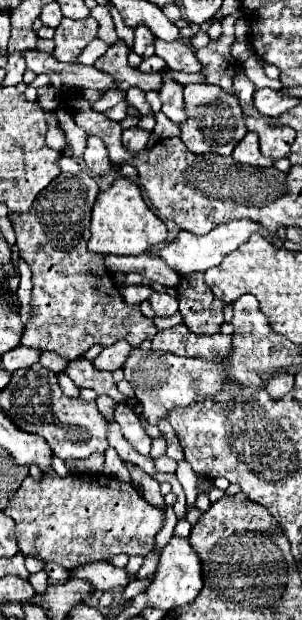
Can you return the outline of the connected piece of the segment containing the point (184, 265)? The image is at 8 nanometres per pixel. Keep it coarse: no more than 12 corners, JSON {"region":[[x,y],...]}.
{"region":[[246,218],[206,236],[180,232],[162,250],[178,274],[206,272],[226,254],[262,234],[274,248],[284,240]]}

